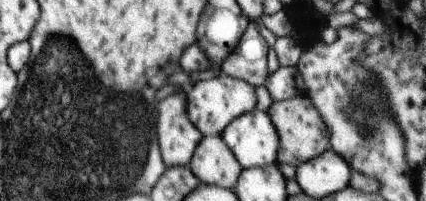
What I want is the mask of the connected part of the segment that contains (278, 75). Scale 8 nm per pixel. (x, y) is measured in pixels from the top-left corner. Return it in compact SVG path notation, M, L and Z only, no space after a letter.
M293 66L281 67L269 74L264 83L274 101L305 94L306 85L300 71Z

